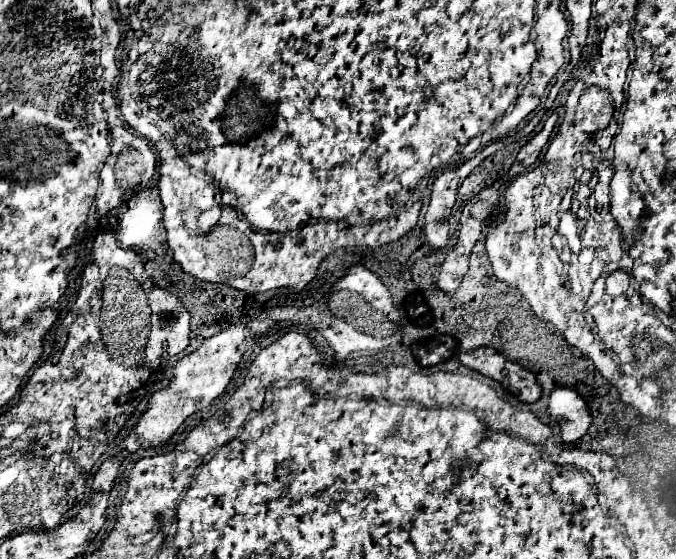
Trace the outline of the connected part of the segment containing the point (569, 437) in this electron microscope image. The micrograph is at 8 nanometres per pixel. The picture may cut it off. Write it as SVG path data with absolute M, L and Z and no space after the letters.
M558 387L550 393L548 415L560 427L564 425L564 431L560 431L560 437L564 443L572 443L580 439L590 427L588 405L576 391L566 387Z

